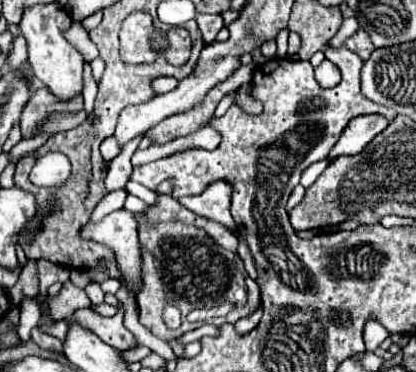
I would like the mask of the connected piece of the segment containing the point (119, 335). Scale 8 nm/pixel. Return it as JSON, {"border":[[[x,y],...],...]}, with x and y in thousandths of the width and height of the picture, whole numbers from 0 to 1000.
{"border":[[[293,815],[286,817],[284,839],[269,855],[250,855],[250,849],[231,844],[221,828],[197,828],[197,833],[178,839],[173,849],[163,849],[159,866],[197,871],[207,887],[226,892],[255,925],[264,925],[284,941],[308,941],[313,930],[327,930],[327,914],[298,876],[298,841],[300,828]]]}

